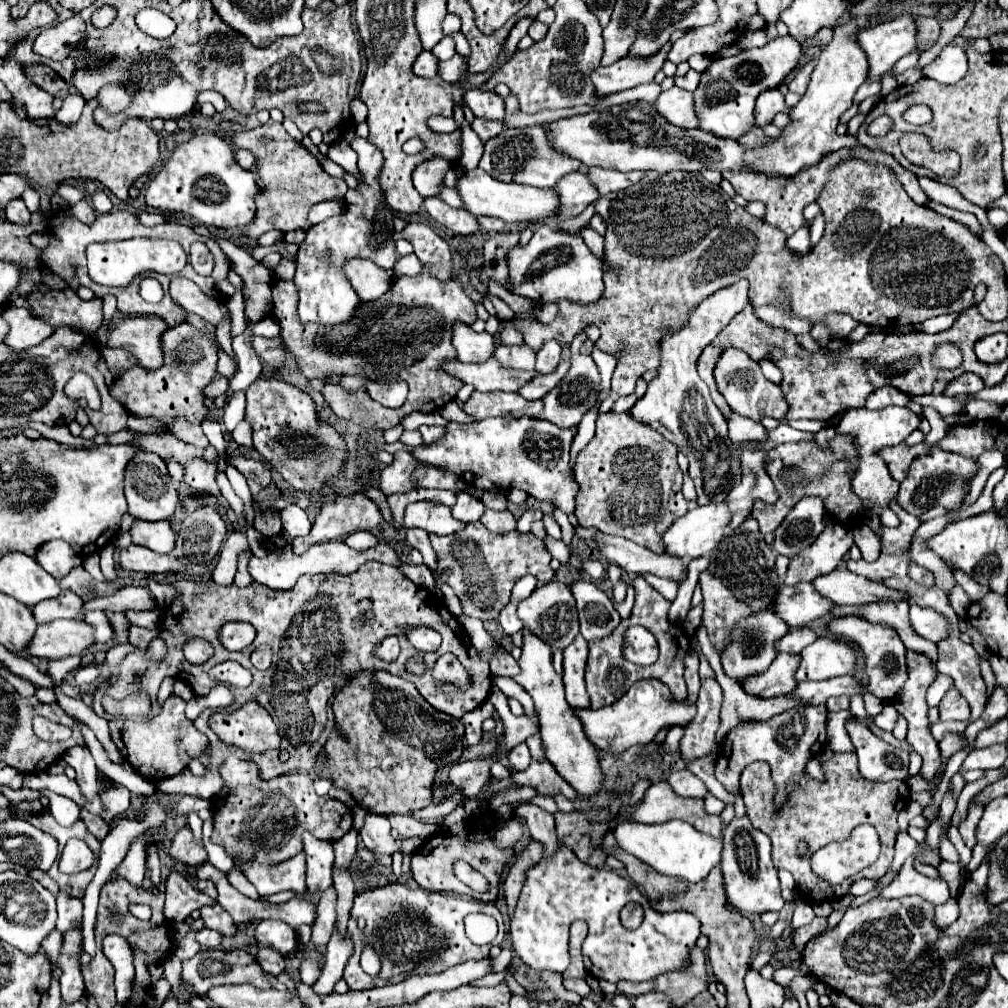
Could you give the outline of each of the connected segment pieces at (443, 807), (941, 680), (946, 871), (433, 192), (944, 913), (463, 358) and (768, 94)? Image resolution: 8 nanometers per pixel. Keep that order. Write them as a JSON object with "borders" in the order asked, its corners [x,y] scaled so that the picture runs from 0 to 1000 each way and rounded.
{"borders":[[[[452,784],[449,790],[438,796],[438,798],[429,797],[421,803],[413,804],[409,807],[409,811],[420,817],[438,818],[438,813],[457,797],[458,788],[455,784]]],[[[932,671],[924,681],[922,681],[922,687],[920,687],[920,698],[926,702],[934,696],[934,692],[938,690],[938,687],[941,685],[941,681],[945,681],[943,673],[941,671]]],[[[936,853],[936,855],[930,859],[930,865],[932,865],[932,869],[934,869],[943,881],[947,881],[949,877],[953,877],[953,859],[951,859],[951,857],[945,857],[945,855]]],[[[428,157],[420,163],[414,165],[414,169],[410,171],[410,183],[416,188],[418,194],[422,196],[430,196],[438,190],[439,185],[439,177],[441,171],[445,169],[445,161],[439,157]]],[[[941,891],[938,897],[928,899],[928,919],[932,921],[939,921],[949,913],[949,909],[951,909],[951,897],[947,891]]],[[[451,321],[449,343],[453,345],[455,359],[483,359],[485,355],[489,355],[493,337],[483,329],[473,331],[463,321]]],[[[771,87],[759,89],[757,93],[751,95],[751,101],[749,101],[749,125],[757,127],[765,123],[769,113],[773,111],[779,111],[779,113],[785,111],[785,107],[777,99],[777,93]]]]}

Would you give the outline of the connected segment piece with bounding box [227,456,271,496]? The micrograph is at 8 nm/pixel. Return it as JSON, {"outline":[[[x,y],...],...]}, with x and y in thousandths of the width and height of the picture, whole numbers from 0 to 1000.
{"outline":[[[225,452],[225,458],[231,460],[237,468],[241,468],[251,492],[255,492],[261,484],[267,482],[269,468],[265,466],[265,462],[261,458],[255,458],[255,456],[243,454],[243,452]]]}

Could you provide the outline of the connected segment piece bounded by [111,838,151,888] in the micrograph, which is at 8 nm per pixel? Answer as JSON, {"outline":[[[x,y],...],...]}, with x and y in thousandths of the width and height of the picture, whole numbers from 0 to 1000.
{"outline":[[[134,831],[128,839],[126,849],[122,851],[122,855],[112,863],[110,873],[114,871],[122,871],[126,873],[130,879],[140,881],[142,869],[144,869],[144,855],[146,855],[146,841],[148,841],[148,833],[144,831]]]}

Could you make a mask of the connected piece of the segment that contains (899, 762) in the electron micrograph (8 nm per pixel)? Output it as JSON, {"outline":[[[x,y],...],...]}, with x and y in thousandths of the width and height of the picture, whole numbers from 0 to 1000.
{"outline":[[[844,712],[838,718],[840,728],[850,744],[852,766],[856,772],[866,776],[898,774],[902,760],[902,744],[888,742],[878,734],[870,732],[858,718]]]}

